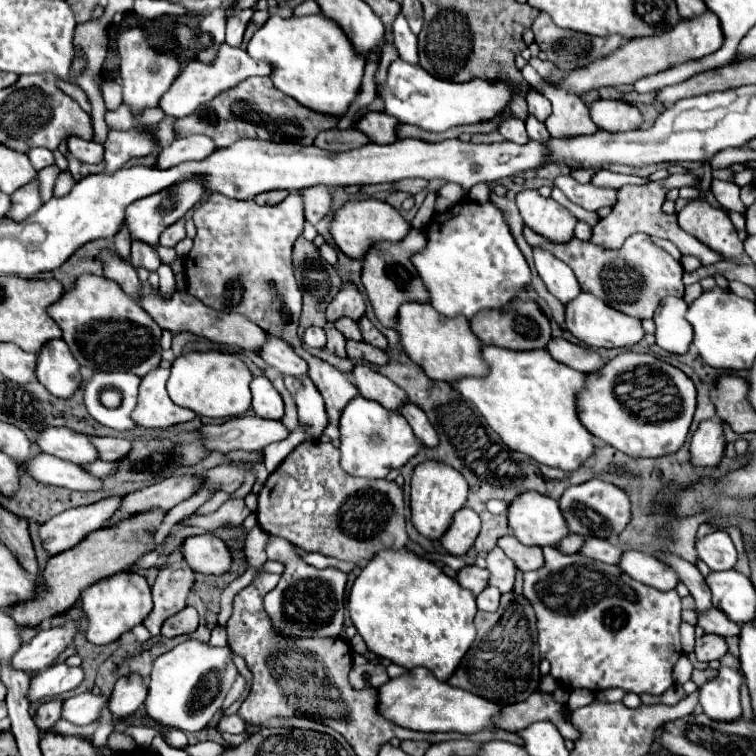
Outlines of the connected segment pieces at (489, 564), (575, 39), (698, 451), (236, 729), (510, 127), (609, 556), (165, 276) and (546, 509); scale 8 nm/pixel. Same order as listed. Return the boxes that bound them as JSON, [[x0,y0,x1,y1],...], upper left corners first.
[[486,547,514,593],[532,13,622,71],[690,419,726,467],[216,715,246,733],[498,117,528,143],[578,537,622,563],[158,263,174,295],[506,491,570,547]]

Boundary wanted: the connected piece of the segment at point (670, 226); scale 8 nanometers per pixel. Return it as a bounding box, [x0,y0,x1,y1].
[590,171,722,265]

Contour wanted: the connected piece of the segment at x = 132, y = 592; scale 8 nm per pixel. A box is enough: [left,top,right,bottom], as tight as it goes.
[82,571,152,645]

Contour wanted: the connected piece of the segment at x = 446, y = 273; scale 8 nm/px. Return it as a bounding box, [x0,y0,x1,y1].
[414,201,532,319]

